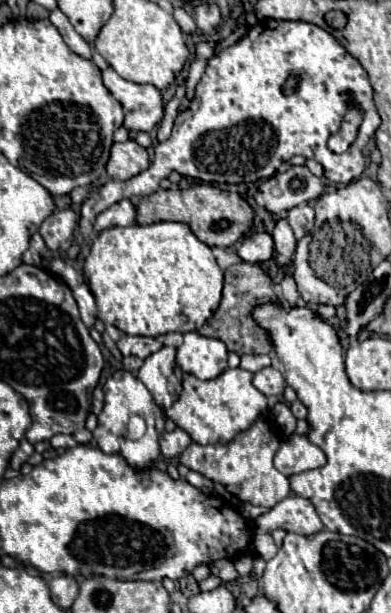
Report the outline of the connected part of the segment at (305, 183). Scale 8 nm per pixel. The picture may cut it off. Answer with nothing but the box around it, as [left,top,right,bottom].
[257,165,325,215]

